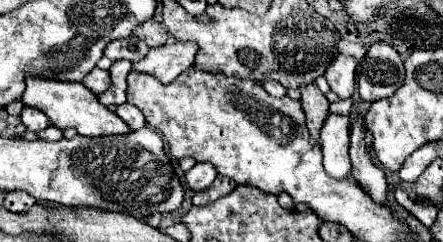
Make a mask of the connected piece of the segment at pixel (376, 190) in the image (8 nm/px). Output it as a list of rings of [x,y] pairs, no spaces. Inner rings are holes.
[[[353,123],[351,125],[351,177],[361,185],[361,189],[371,195],[375,203],[387,205],[387,179],[383,169],[371,163],[369,155],[365,153],[365,125],[363,123]]]

